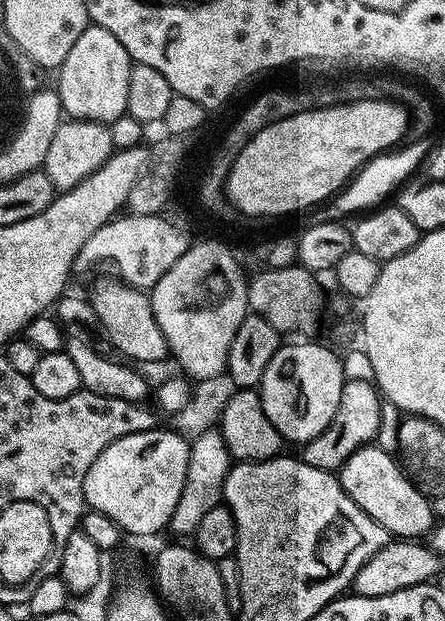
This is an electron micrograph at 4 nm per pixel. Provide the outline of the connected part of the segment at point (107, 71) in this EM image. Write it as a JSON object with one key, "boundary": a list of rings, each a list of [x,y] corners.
{"boundary":[[[93,24],[87,26],[80,40],[72,44],[72,52],[68,52],[57,71],[59,74],[56,89],[63,111],[74,120],[103,124],[116,121],[121,114],[126,113],[131,65],[132,59],[124,44],[120,44],[120,40],[112,36],[112,32]]]}

